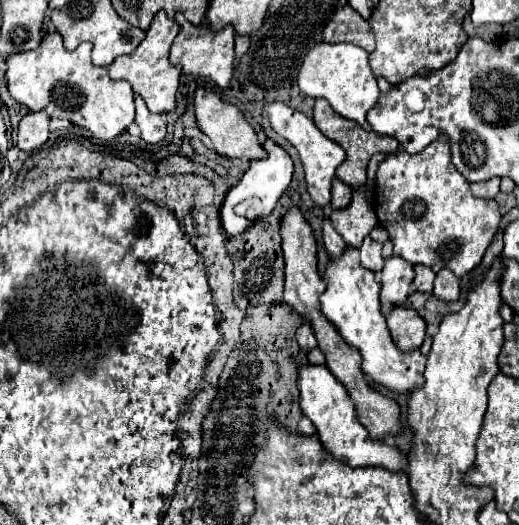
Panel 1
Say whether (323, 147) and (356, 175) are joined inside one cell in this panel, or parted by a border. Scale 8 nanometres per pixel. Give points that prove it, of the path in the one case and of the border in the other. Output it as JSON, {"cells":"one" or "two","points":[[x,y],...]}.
{"cells":"two","points":[[312,118],[318,130],[321,130],[324,136],[330,138],[332,142],[336,142],[346,152],[346,161],[338,166],[335,179]]}

